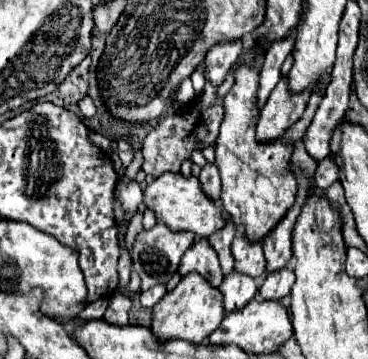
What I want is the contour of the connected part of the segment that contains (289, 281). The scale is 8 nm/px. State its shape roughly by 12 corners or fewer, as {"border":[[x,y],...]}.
{"border":[[288,268],[266,274],[258,294],[280,300],[290,294],[294,272]]}

